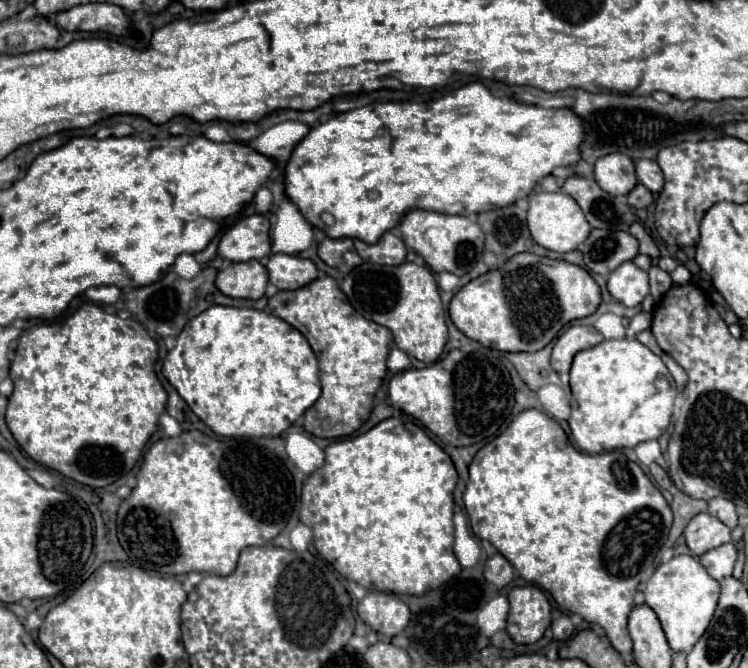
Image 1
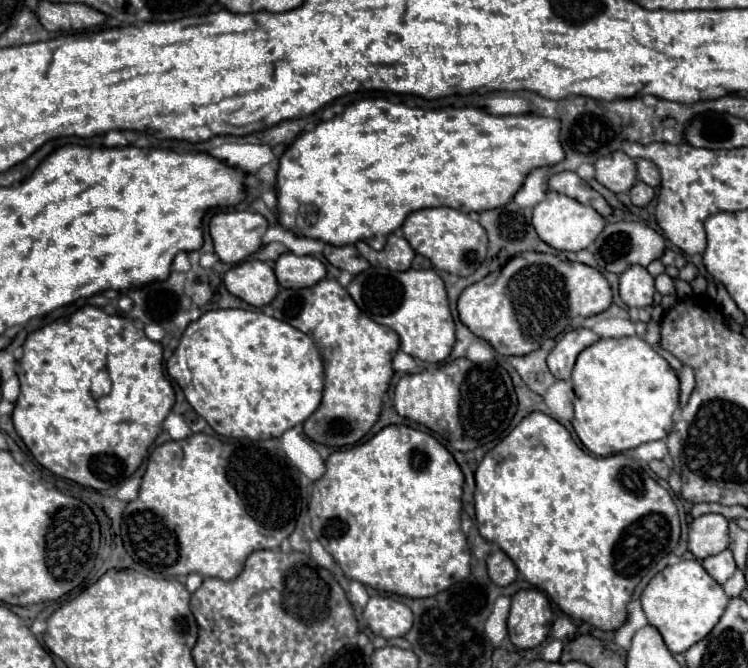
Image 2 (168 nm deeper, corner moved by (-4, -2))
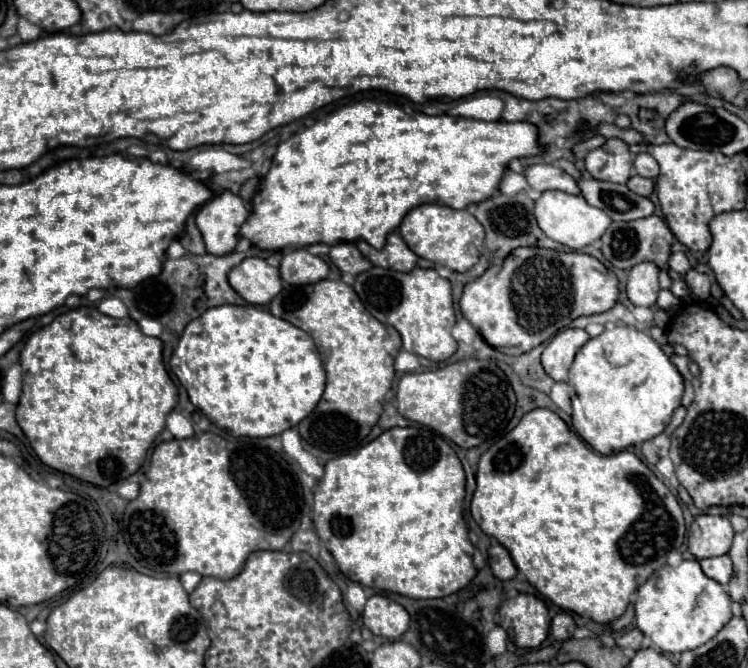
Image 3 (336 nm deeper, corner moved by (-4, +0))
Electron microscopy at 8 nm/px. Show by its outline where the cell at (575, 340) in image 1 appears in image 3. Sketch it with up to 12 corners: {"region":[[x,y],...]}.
{"region":[[585,330],[559,332],[543,350],[545,372],[567,380],[577,350],[591,336]]}

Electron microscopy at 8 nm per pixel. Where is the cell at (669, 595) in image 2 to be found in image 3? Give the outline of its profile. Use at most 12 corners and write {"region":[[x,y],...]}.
{"region":[[697,560],[637,590],[637,628],[663,652],[705,644],[731,596]]}

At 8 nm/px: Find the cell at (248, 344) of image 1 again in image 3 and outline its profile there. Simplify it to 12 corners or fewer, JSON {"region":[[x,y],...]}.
{"region":[[257,306],[189,322],[169,368],[233,436],[325,390],[313,338]]}

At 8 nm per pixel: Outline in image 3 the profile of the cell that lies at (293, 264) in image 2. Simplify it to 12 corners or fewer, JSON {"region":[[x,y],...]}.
{"region":[[303,248],[281,260],[281,278],[295,286],[327,278],[329,266]]}

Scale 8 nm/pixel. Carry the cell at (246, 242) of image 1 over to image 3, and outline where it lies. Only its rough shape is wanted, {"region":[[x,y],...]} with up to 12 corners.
{"region":[[223,192],[203,204],[195,222],[207,252],[231,254],[249,214]]}

